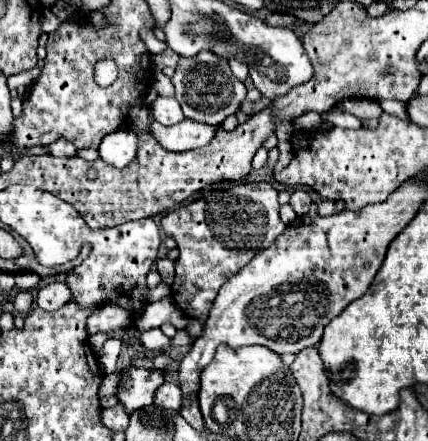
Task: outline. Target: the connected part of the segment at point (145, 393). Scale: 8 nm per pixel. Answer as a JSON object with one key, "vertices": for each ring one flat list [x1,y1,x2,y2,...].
{"vertices":[[127,368,123,370,119,384,119,402,131,414,137,408,153,404,153,396,157,388,165,382,163,370,145,370,145,368]]}

